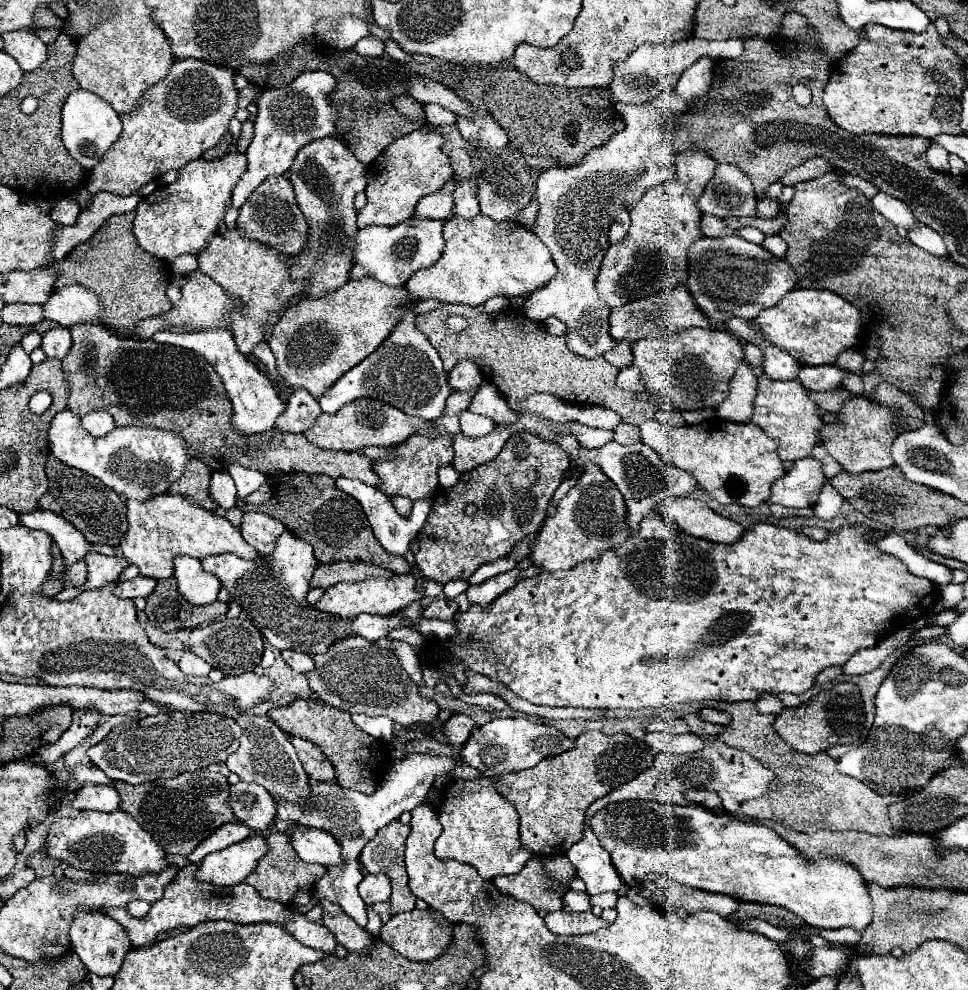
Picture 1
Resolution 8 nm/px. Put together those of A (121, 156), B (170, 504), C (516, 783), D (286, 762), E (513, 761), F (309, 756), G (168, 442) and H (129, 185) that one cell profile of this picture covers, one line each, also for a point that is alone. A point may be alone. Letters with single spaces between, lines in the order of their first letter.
A H
B
C
D
E
F
G

